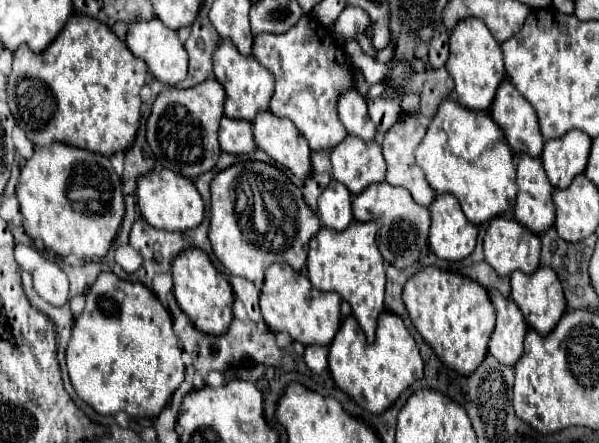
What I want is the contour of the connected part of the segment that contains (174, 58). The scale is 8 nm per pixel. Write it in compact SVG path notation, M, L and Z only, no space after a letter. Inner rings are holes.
M151 19L151 21L135 21L129 25L129 33L125 39L127 47L131 49L131 53L139 59L143 59L149 67L149 71L153 73L153 77L161 83L167 85L175 85L179 81L183 81L187 77L187 51L183 47L183 43L177 37L177 31L169 29L167 25L163 25L161 19Z

